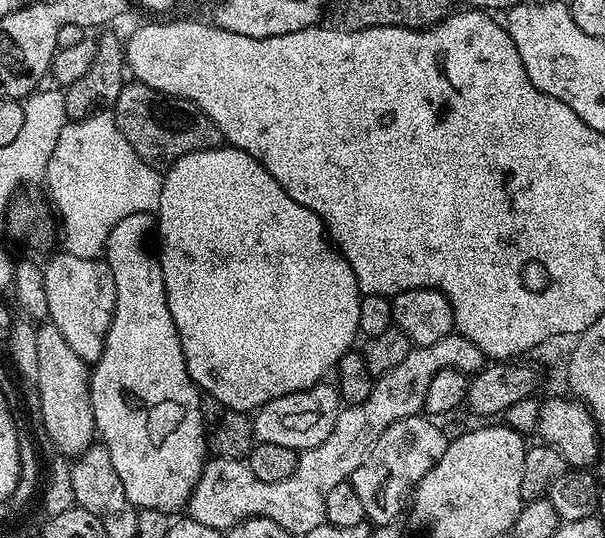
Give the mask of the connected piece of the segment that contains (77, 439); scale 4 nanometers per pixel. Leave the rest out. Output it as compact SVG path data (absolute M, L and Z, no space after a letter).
M50 322L35 329L37 334L37 378L33 388L39 391L39 416L49 439L55 443L55 452L68 458L80 456L96 443L97 429L91 405L91 382L88 361L77 358L61 330Z

